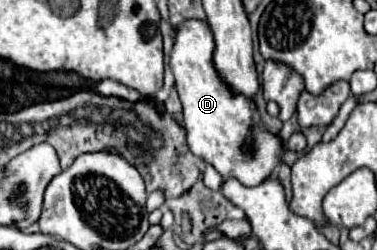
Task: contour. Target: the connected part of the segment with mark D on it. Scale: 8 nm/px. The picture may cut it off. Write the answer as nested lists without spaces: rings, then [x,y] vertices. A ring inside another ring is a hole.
[[[185,19],[183,23],[179,23],[175,27],[175,39],[173,39],[173,47],[169,53],[169,67],[173,71],[175,89],[179,93],[181,105],[183,105],[183,123],[185,123],[185,131],[187,131],[187,145],[197,157],[211,163],[225,179],[235,177],[243,185],[249,185],[249,187],[259,185],[263,179],[267,179],[273,173],[273,169],[277,165],[277,155],[283,155],[283,145],[281,145],[279,137],[271,135],[267,129],[263,129],[257,123],[255,105],[251,101],[247,101],[247,97],[227,93],[227,85],[223,85],[223,81],[219,81],[219,75],[215,73],[215,65],[211,65],[213,49],[215,49],[213,33],[207,27],[207,23],[203,23],[201,19]],[[249,127],[251,127],[251,135],[253,135],[251,151],[247,151],[243,147],[245,139],[249,135]]]

